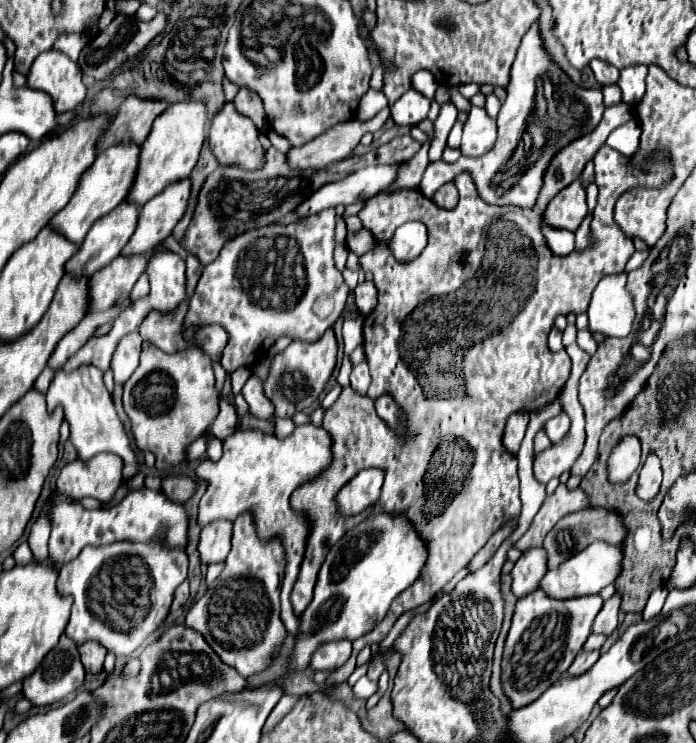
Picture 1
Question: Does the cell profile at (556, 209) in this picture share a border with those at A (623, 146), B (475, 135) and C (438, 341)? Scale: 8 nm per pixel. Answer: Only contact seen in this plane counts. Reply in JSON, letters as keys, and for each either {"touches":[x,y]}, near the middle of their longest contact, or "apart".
{"A":"apart","B":"apart","C":{"touches":[554,195]}}

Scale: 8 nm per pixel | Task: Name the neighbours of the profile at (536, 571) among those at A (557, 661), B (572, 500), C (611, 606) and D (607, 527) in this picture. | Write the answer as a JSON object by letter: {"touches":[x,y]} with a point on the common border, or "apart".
{"A":{"touches":[528,593]},"B":{"touches":[531,548]},"C":"apart","D":{"touches":[545,557]}}

